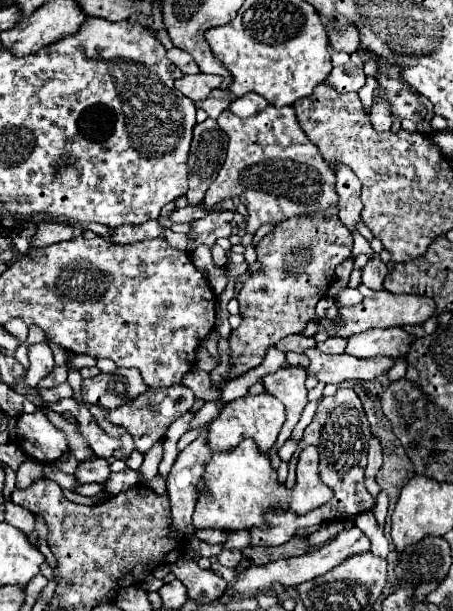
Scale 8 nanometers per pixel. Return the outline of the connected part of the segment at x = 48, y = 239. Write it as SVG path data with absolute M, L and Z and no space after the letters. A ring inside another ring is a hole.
M39 223L37 233L33 237L35 247L47 247L59 241L69 241L75 237L81 237L85 229L81 227L71 227L71 225L61 225L61 223Z

